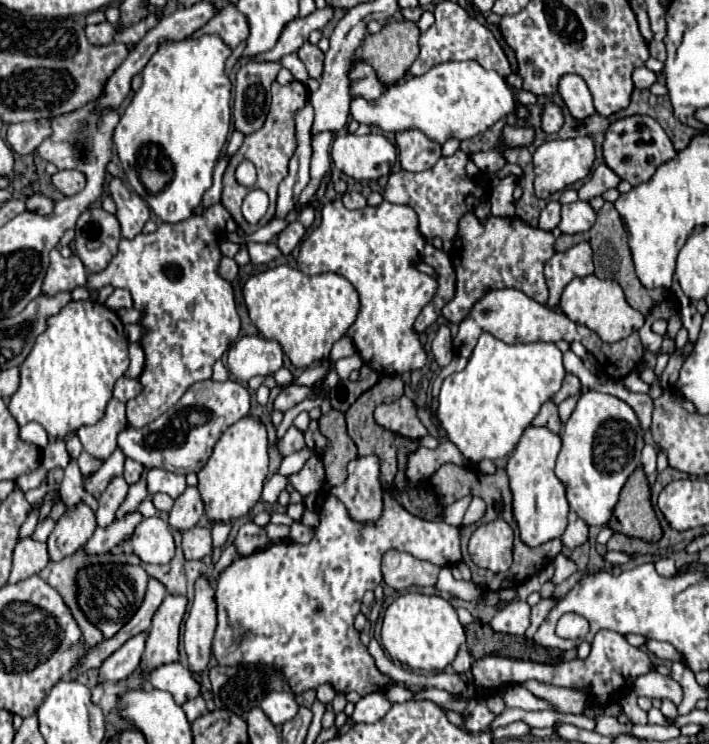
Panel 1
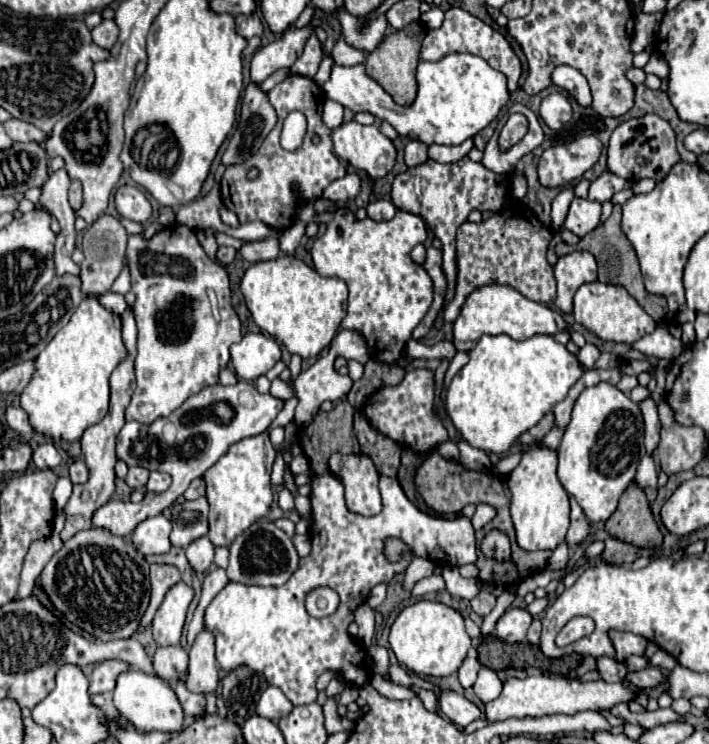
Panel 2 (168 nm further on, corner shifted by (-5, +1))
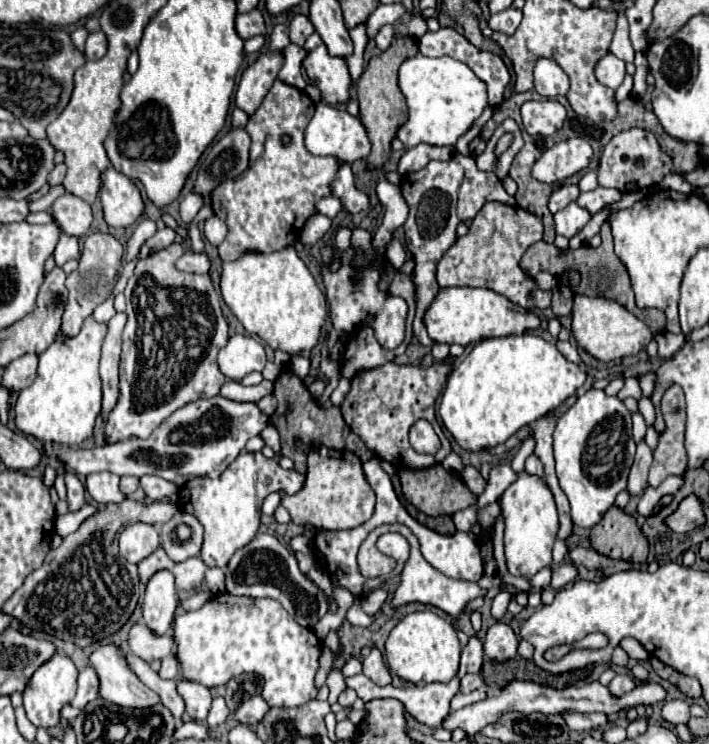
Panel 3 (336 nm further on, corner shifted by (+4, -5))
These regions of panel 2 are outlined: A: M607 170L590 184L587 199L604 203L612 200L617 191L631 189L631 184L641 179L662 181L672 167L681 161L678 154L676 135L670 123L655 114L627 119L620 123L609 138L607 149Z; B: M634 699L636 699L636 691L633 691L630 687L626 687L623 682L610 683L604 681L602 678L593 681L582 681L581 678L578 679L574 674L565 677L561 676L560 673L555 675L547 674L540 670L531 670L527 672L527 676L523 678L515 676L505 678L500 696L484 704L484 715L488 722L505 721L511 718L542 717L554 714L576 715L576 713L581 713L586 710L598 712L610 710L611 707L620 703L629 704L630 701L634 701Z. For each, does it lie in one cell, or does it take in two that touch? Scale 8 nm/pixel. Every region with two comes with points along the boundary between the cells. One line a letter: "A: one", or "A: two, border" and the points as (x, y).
A: two, border (606, 170), (622, 176), (630, 184)
B: one

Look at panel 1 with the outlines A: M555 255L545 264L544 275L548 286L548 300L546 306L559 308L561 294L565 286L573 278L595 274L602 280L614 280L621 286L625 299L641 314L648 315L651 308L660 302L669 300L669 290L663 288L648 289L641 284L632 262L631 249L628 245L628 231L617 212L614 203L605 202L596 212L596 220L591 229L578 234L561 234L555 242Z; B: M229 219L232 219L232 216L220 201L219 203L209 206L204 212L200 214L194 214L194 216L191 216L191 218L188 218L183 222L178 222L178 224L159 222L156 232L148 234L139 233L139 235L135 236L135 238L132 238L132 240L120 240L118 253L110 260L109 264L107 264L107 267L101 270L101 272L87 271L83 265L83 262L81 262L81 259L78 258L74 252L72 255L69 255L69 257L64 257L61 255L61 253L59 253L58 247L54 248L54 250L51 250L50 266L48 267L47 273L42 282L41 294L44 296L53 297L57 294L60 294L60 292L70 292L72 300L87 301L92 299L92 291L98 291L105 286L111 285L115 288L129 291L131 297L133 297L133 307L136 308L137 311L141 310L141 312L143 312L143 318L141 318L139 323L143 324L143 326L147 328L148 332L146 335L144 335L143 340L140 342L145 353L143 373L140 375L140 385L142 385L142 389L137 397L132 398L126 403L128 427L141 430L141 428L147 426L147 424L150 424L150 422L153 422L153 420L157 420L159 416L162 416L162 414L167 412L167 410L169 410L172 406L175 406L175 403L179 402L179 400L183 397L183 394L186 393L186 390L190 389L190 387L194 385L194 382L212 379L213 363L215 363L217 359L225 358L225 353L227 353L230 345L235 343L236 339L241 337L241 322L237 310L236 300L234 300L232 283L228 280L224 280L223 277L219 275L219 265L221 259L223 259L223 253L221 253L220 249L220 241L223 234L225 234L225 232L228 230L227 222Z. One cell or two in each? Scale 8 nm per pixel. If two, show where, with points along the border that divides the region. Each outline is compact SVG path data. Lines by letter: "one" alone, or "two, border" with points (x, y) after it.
A: two, border (556, 252), (586, 241), (591, 248), (594, 273)
B: two, border (87, 271), (85, 273), (85, 283), (77, 285), (70, 292)

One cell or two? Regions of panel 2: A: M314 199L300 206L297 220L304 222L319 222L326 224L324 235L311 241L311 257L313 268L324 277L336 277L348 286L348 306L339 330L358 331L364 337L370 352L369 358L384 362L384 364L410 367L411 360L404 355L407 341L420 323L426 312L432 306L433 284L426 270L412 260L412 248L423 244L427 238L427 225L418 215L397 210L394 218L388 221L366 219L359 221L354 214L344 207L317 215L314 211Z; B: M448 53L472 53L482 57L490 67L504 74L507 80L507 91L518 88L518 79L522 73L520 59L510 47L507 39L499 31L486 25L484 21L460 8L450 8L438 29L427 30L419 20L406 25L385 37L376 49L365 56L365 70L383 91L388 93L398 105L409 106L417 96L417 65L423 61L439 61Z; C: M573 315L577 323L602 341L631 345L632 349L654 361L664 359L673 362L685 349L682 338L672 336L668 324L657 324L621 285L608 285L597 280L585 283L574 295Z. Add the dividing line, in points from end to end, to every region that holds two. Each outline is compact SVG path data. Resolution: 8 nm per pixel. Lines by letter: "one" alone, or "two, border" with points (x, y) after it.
A: one
B: two, border (427, 30), (420, 43), (421, 59)
C: two, border (657, 324), (651, 332), (644, 334), (632, 345)

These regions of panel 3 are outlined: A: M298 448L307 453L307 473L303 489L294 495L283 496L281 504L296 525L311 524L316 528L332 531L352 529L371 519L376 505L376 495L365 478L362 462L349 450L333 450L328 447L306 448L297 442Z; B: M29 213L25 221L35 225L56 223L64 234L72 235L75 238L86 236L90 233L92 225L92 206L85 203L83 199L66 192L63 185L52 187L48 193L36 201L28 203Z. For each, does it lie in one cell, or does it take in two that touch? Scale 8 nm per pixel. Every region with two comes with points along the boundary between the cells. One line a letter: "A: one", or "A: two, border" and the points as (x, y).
A: one
B: two, border (65, 192), (49, 206), (51, 215), (56, 222)

